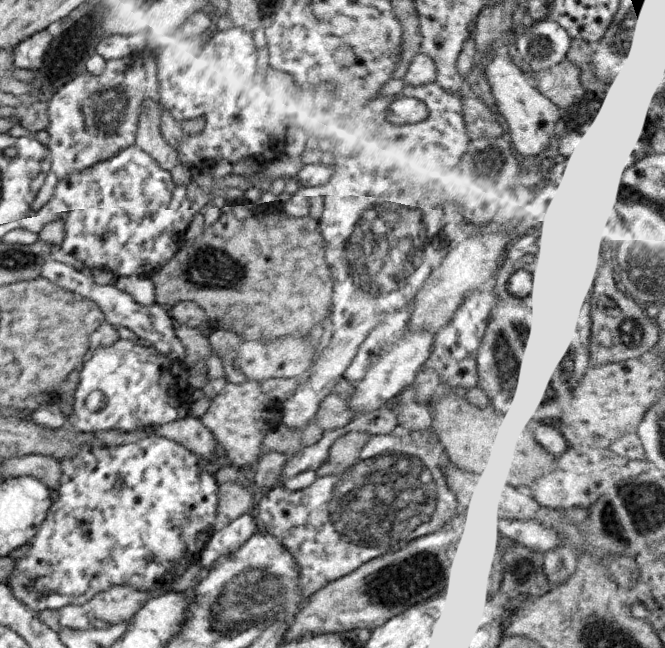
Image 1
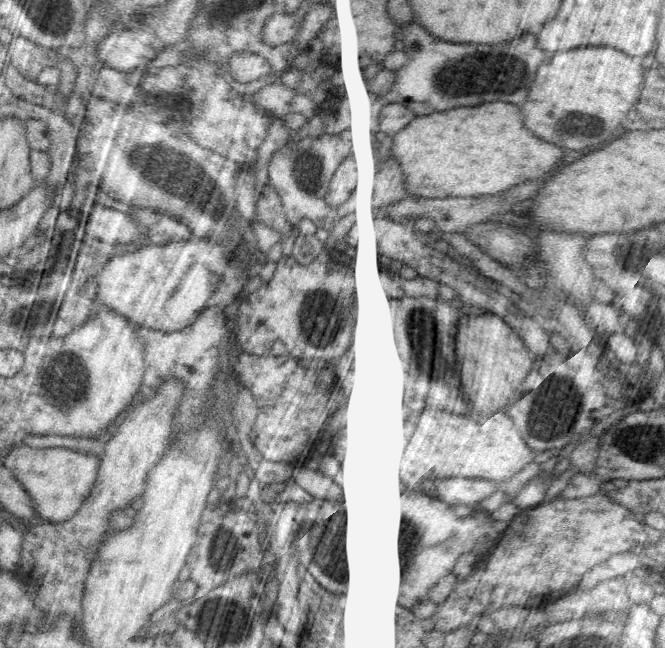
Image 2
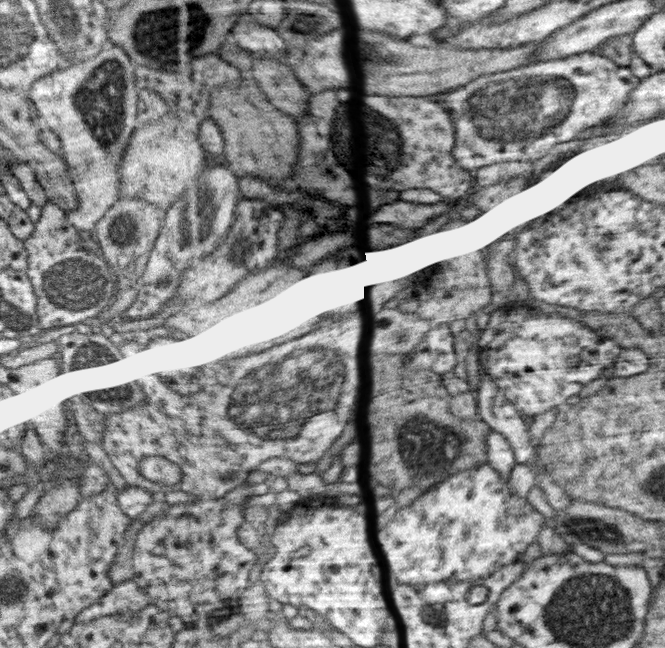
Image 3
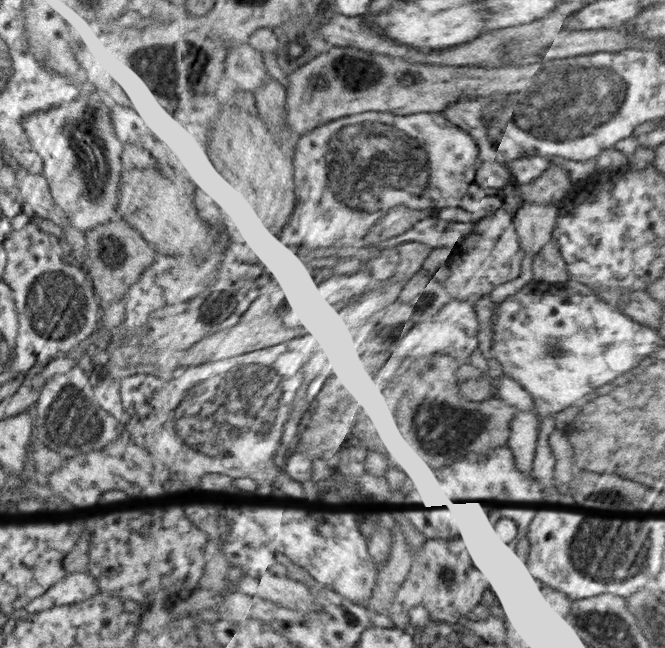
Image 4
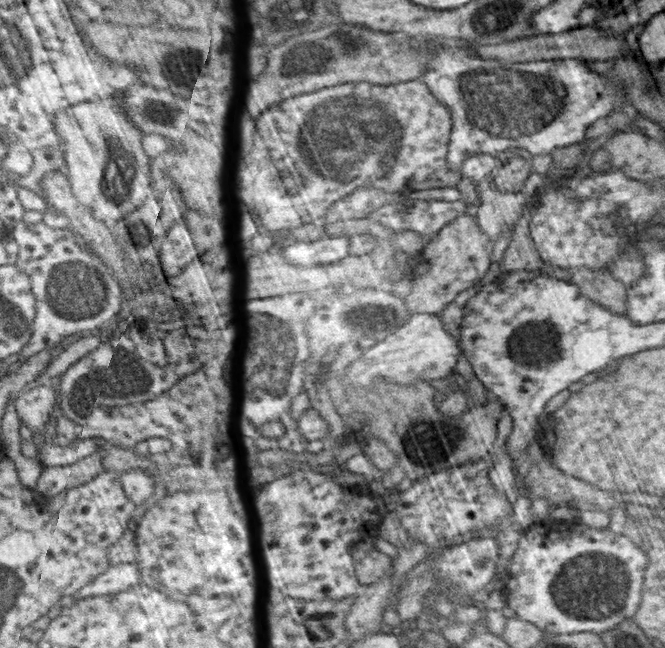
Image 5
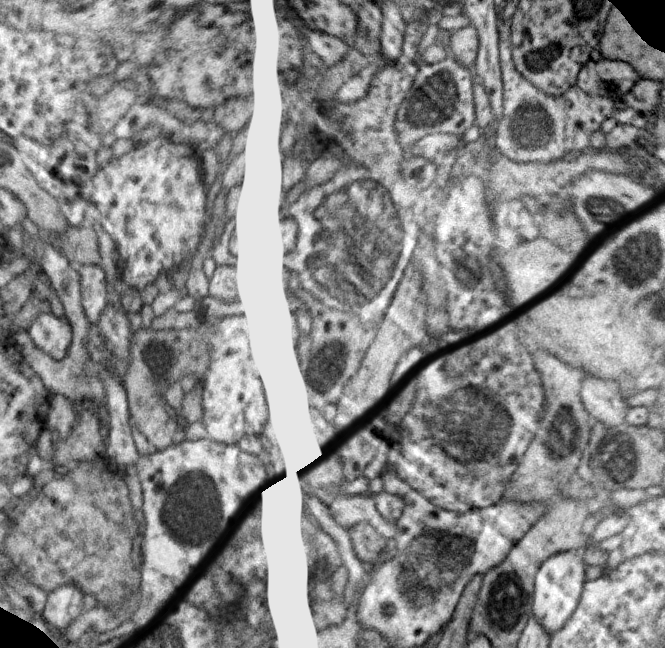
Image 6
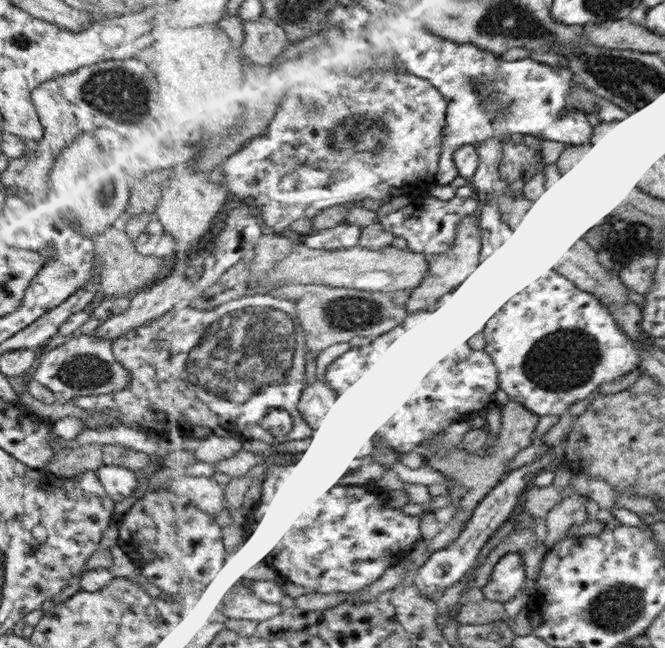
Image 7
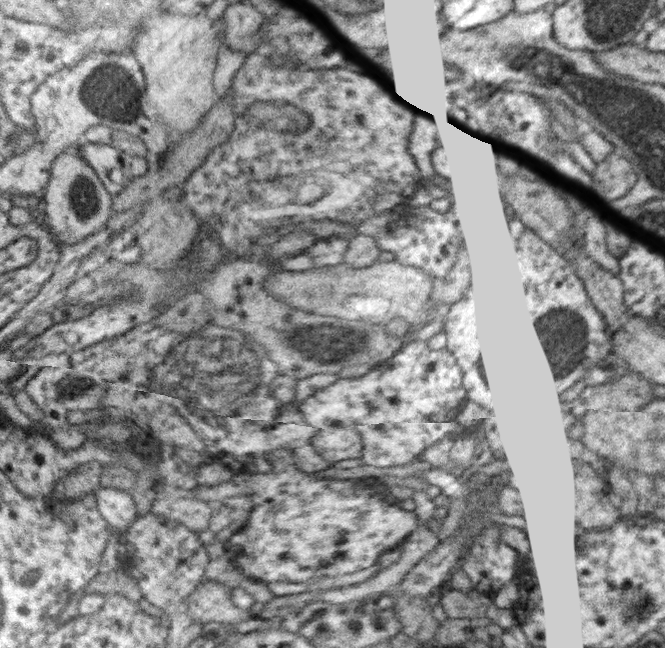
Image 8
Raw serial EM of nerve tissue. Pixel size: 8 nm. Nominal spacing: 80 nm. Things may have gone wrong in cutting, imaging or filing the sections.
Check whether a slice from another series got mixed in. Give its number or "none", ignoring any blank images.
2

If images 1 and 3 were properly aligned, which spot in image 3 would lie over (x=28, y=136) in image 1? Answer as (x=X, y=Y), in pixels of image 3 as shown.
(x=503, y=636)

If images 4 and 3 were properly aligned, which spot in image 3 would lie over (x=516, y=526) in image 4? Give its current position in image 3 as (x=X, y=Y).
(x=488, y=592)

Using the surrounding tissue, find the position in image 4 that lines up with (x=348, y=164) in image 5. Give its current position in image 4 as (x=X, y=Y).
(x=375, y=190)

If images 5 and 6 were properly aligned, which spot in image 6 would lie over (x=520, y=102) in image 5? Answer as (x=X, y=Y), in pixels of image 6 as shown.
(x=425, y=577)

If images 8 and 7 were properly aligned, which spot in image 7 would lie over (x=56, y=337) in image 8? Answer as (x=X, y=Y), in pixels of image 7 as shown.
(x=95, y=334)

